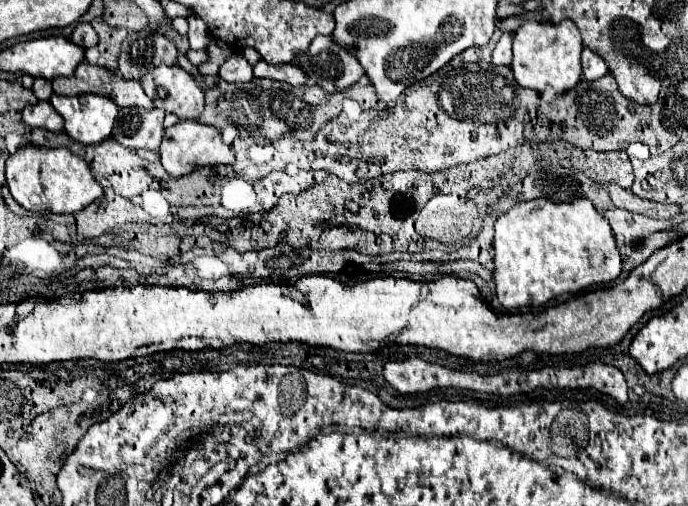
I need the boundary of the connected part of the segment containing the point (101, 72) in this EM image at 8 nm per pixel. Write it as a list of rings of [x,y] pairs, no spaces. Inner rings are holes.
[[[82,61],[74,75],[70,77],[56,77],[52,81],[52,89],[56,95],[80,95],[80,93],[94,93],[114,99],[118,107],[146,107],[152,109],[150,97],[142,91],[138,81],[126,81],[118,79],[116,73],[90,65],[88,61]]]

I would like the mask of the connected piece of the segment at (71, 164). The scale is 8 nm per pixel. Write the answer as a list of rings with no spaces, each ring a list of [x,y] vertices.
[[[20,147],[6,159],[6,183],[12,197],[28,211],[76,213],[102,197],[102,187],[92,177],[88,163],[66,147]]]

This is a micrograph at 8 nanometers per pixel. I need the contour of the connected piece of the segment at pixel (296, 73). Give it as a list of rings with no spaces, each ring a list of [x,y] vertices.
[[[258,61],[254,65],[254,77],[266,77],[266,79],[274,79],[274,81],[282,81],[288,83],[292,87],[304,87],[308,85],[308,77],[306,73],[300,69],[300,65],[266,65],[266,61]]]

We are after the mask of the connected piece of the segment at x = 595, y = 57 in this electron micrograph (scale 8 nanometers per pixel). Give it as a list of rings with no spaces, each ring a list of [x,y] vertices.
[[[584,47],[584,51],[582,51],[582,73],[584,73],[584,77],[588,81],[594,81],[596,77],[606,75],[608,67],[606,67],[604,59],[598,53],[594,53],[592,49]]]

